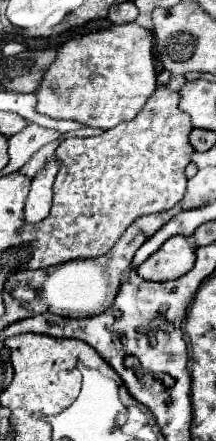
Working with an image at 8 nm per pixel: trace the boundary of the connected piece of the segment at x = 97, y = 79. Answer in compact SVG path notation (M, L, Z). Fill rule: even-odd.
M136 23L112 25L110 29L70 39L58 49L56 61L46 69L42 85L36 91L38 113L44 113L54 119L72 119L88 127L112 129L114 125L132 121L152 95L154 87L156 87L156 71L152 59L152 33Z

